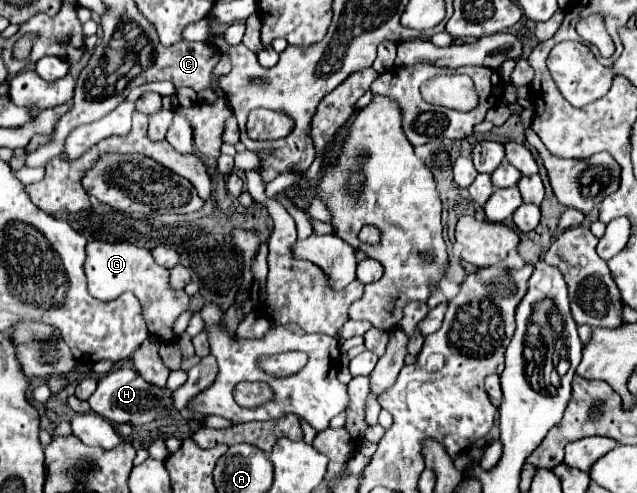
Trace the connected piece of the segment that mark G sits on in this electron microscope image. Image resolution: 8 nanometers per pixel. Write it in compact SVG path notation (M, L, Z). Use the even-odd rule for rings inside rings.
M91 241L87 243L87 259L85 259L85 275L87 275L87 289L99 301L113 301L125 291L133 291L135 297L141 301L143 317L149 325L149 333L159 339L173 339L171 325L173 321L187 309L189 297L185 291L171 291L167 287L169 271L159 267L149 249L135 247L131 243L105 243L105 241Z

